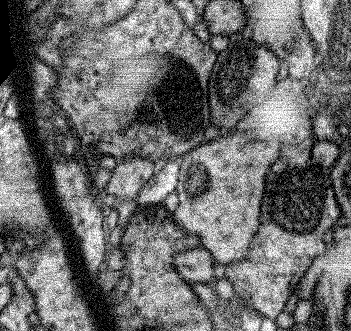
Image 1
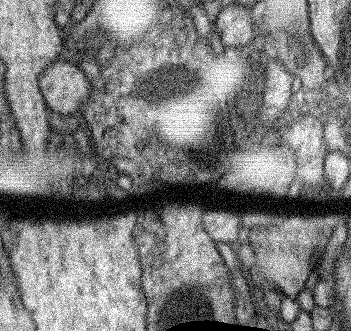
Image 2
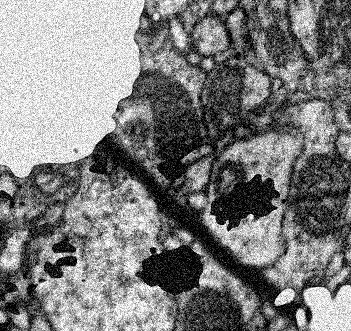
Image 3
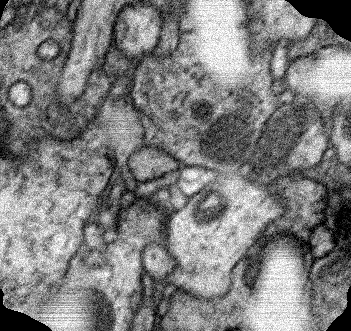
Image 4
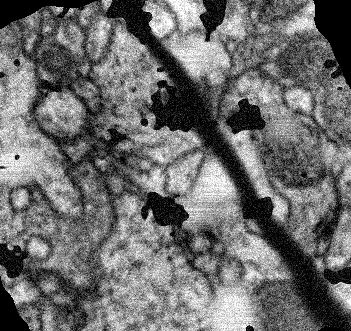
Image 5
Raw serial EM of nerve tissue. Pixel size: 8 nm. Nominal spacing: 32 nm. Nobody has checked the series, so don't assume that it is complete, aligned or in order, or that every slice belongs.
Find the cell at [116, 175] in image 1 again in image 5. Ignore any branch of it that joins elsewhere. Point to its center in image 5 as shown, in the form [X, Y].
[182, 175]

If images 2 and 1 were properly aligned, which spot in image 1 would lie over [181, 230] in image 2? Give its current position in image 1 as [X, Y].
[147, 269]

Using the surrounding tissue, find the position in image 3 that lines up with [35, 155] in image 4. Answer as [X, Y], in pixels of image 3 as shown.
[79, 213]

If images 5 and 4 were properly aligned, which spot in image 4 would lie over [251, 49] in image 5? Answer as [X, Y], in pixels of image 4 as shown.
[337, 173]

